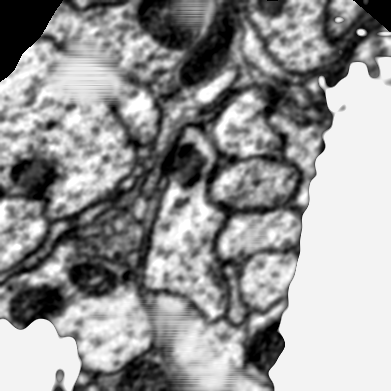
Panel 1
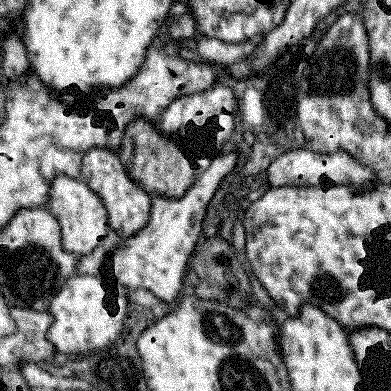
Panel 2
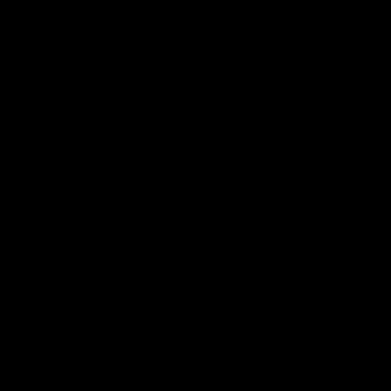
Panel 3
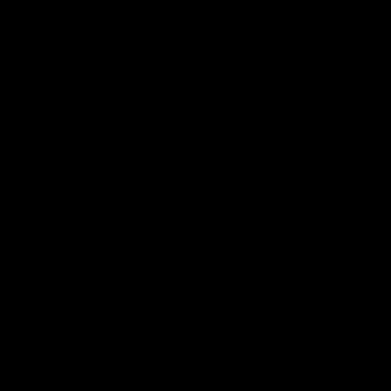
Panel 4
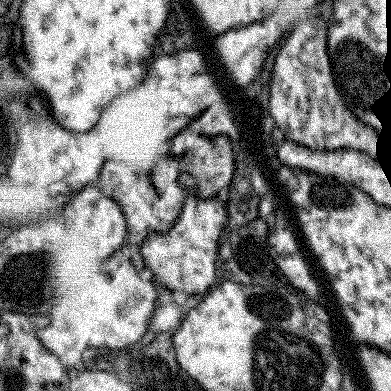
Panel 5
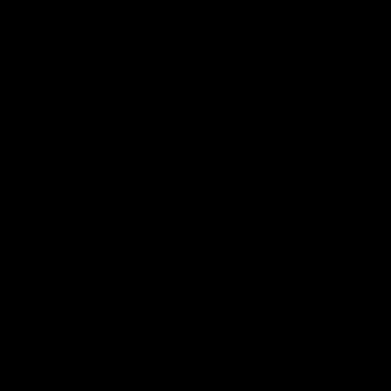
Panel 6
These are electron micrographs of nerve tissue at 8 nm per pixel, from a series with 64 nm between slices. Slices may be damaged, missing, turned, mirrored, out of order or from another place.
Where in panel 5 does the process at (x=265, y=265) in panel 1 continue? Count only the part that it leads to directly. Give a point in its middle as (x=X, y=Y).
(x=98, y=229)

